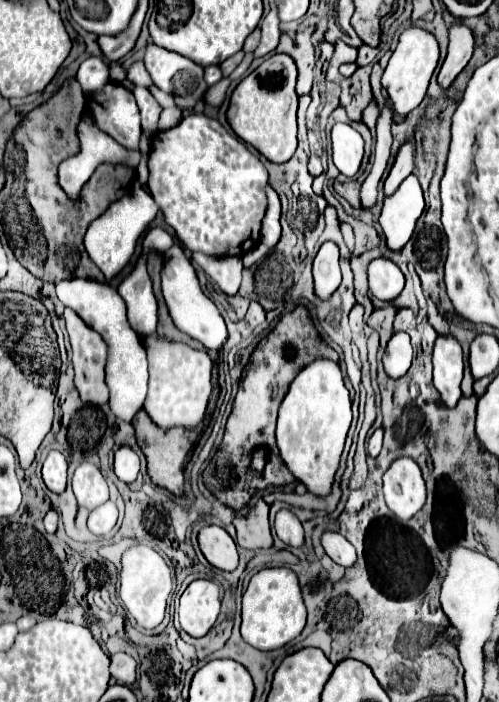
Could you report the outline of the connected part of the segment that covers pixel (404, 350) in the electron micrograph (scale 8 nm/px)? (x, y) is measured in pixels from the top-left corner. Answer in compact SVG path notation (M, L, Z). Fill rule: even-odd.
M394 333L392 339L388 341L388 347L386 347L382 361L384 361L386 373L392 379L406 375L406 371L410 369L410 361L412 361L410 335L408 333Z

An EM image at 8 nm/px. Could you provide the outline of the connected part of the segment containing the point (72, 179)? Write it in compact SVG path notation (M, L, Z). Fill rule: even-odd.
M88 115L82 117L80 127L78 127L78 135L80 135L80 153L74 155L74 157L70 157L70 159L66 159L66 161L62 161L60 163L60 169L58 169L60 187L64 189L64 193L72 201L80 201L80 189L86 183L86 179L91 177L98 163L106 161L106 163L124 163L128 167L138 167L140 153L134 153L134 151L130 153L128 149L124 149L122 145L118 145L112 137L108 137L108 134L100 131L98 127L94 127L94 123L92 123L92 119Z

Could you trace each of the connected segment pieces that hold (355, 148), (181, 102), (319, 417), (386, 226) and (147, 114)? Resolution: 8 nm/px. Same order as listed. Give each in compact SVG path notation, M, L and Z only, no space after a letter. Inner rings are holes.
M336 123L332 127L334 165L346 177L354 177L360 169L364 155L364 139L348 123Z
M148 45L144 63L152 81L162 91L176 97L176 105L184 109L184 113L192 111L198 101L202 101L208 85L204 81L204 69L194 61L166 51L156 45Z
M316 359L314 363L304 367L292 381L290 391L280 405L276 445L280 459L290 469L290 473L306 485L308 493L316 497L330 495L350 421L352 403L340 367L328 359Z
M408 175L394 195L384 199L380 225L384 229L386 243L392 251L400 251L416 227L418 217L424 211L422 187L416 175Z
M132 87L132 93L136 97L136 103L140 107L140 115L142 115L142 129L148 131L150 135L158 133L158 117L162 107L156 103L156 99L150 95L148 89L144 87Z

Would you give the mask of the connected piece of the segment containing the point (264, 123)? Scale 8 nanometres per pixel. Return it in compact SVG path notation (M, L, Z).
M274 53L270 59L266 59L256 71L252 71L248 77L242 79L242 83L234 89L230 107L226 113L226 119L232 127L232 131L252 145L256 151L260 151L268 161L272 163L286 163L294 151L296 151L296 109L298 109L298 95L294 91L296 85L296 65L290 55Z

